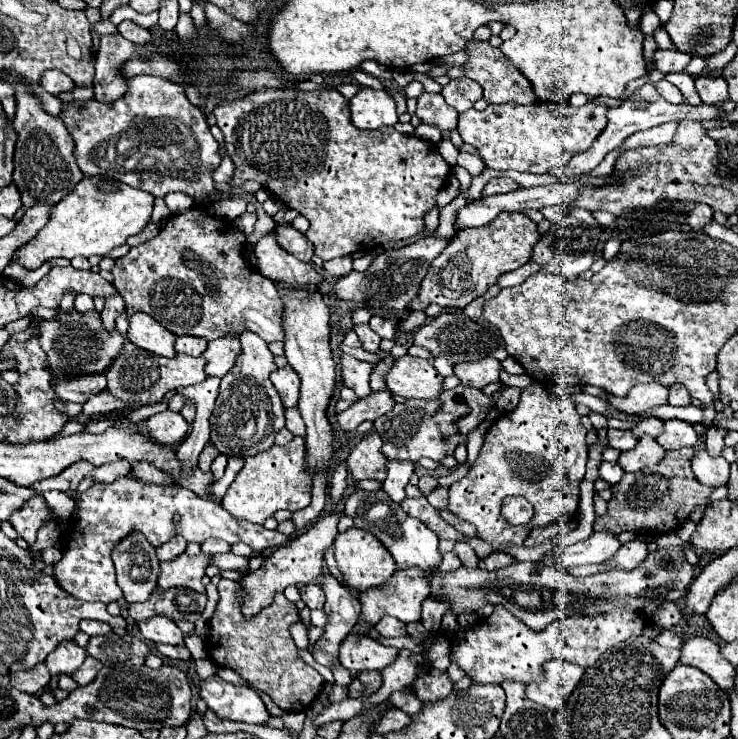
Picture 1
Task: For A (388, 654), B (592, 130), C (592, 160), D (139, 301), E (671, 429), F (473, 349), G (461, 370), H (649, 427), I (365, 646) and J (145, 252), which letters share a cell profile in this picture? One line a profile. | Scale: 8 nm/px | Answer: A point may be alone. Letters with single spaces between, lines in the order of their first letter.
A I
B
C
D J
E
F
G
H

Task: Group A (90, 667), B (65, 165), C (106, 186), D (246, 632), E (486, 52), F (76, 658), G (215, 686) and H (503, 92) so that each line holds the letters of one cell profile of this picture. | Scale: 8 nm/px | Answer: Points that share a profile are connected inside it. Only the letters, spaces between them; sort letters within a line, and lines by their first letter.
A
B
C
D
E H
F
G

